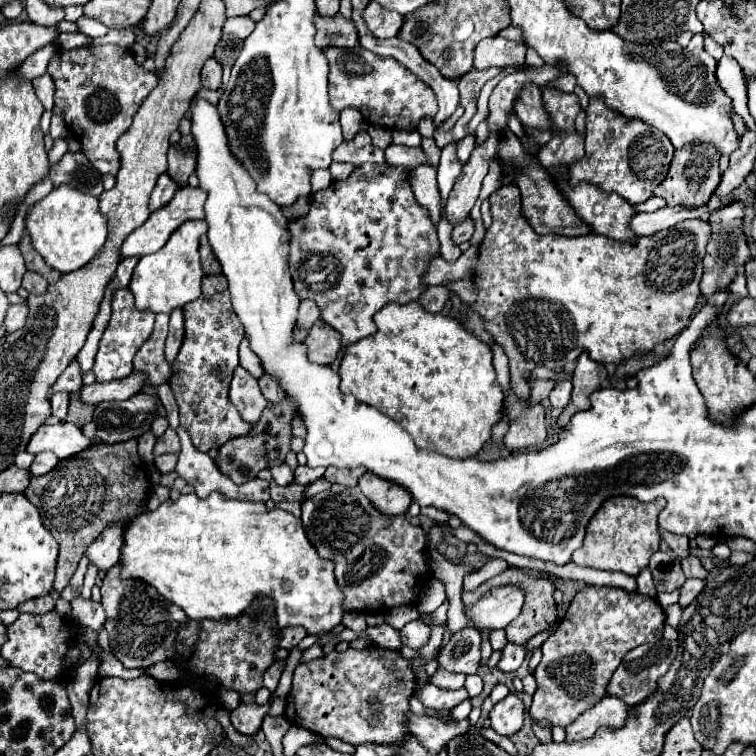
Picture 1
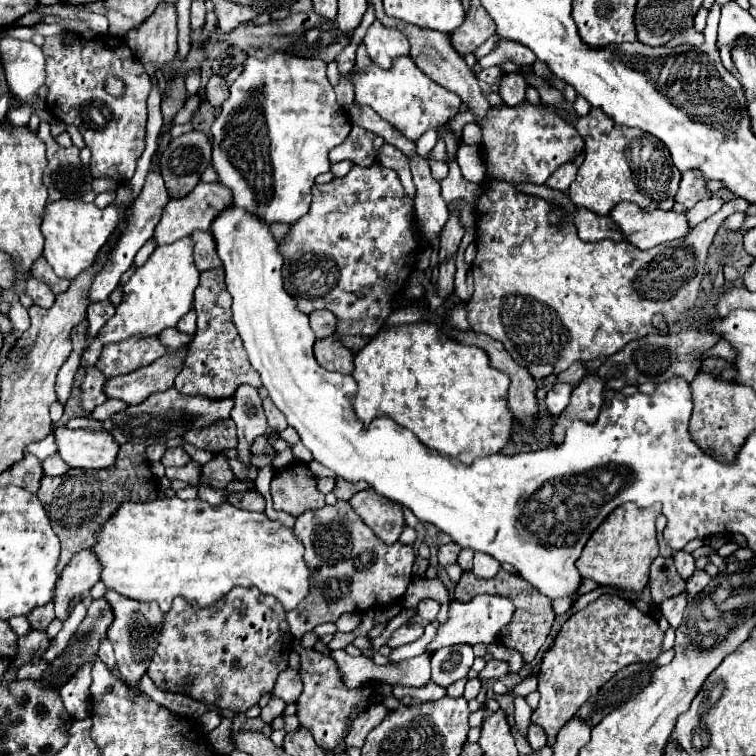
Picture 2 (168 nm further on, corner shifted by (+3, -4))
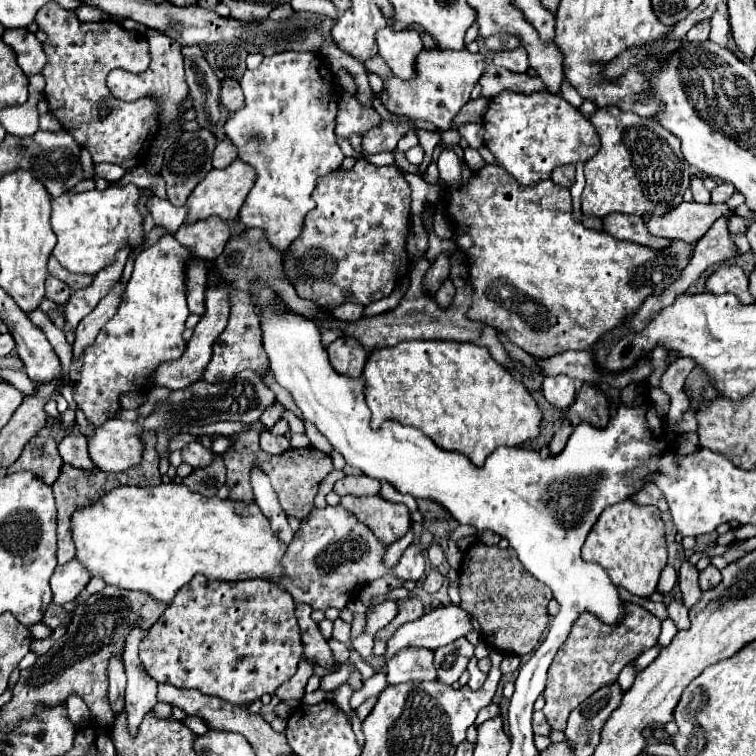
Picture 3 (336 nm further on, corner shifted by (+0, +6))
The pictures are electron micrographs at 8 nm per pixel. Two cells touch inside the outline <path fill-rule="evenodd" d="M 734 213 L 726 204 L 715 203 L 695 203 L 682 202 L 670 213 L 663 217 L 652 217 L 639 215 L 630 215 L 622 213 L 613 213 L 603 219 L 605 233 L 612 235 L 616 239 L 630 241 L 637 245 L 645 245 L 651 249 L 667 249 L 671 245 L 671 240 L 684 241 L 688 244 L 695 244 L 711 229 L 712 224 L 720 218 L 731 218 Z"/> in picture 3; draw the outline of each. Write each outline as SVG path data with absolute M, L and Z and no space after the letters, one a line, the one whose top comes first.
M682 202L675 209L671 209L670 213L666 213L663 217L643 216L643 220L646 222L647 229L650 233L657 237L663 237L668 240L684 241L688 244L695 244L700 241L702 237L706 236L706 233L711 229L712 224L720 218L731 218L734 213L726 204L715 203L695 203Z
M613 213L603 219L603 225L605 233L616 239L645 245L657 250L667 249L667 246L671 245L671 240L650 233L643 217L639 215Z

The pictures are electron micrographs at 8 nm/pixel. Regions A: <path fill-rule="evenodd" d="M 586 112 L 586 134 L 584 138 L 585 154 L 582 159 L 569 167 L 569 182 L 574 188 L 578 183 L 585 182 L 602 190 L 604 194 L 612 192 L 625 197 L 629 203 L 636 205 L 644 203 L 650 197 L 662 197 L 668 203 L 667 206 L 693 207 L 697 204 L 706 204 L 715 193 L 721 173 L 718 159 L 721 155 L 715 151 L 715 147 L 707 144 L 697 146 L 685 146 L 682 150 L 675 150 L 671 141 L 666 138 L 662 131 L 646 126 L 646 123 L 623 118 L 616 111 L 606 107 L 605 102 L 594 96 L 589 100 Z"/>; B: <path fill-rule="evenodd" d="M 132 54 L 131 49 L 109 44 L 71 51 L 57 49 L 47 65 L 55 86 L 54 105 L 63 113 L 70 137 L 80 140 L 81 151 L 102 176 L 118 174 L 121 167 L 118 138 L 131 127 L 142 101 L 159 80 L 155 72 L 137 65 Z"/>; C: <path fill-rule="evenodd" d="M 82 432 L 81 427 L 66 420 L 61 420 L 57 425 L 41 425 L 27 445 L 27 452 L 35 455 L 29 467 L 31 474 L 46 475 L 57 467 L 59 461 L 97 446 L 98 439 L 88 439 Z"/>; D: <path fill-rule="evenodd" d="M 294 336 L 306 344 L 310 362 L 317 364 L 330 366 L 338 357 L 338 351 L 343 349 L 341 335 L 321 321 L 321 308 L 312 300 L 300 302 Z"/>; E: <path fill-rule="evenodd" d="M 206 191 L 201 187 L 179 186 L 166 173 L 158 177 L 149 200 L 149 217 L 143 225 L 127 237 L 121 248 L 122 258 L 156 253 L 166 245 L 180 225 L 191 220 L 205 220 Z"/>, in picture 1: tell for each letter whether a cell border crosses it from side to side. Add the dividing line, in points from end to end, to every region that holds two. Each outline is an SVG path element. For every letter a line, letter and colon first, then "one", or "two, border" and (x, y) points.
A: two, border (675, 150), (667, 175), (652, 191), (654, 195)
B: one
C: two, border (35, 456), (43, 450), (50, 450), (60, 460)
D: two, border (320, 321), (318, 320), (309, 329), (308, 334), (302, 340)
E: two, border (179, 186), (164, 206), (150, 214)

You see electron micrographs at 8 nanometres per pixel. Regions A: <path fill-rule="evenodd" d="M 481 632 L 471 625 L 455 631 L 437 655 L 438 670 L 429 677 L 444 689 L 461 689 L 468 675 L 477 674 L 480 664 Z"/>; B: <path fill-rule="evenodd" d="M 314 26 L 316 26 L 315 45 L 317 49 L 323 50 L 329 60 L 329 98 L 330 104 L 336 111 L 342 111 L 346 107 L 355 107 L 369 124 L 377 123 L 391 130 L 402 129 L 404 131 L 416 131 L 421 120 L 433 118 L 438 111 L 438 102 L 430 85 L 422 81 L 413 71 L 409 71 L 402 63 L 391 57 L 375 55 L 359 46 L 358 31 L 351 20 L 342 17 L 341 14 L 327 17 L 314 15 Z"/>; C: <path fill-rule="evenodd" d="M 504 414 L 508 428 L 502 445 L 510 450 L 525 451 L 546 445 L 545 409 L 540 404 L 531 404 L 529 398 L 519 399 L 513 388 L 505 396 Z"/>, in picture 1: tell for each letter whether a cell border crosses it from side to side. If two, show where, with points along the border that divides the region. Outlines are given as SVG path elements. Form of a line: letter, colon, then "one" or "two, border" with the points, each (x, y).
A: two, border (438, 668), (453, 672), (467, 675)
B: two, border (358, 46), (356, 45), (351, 48), (334, 46), (322, 49)
C: one

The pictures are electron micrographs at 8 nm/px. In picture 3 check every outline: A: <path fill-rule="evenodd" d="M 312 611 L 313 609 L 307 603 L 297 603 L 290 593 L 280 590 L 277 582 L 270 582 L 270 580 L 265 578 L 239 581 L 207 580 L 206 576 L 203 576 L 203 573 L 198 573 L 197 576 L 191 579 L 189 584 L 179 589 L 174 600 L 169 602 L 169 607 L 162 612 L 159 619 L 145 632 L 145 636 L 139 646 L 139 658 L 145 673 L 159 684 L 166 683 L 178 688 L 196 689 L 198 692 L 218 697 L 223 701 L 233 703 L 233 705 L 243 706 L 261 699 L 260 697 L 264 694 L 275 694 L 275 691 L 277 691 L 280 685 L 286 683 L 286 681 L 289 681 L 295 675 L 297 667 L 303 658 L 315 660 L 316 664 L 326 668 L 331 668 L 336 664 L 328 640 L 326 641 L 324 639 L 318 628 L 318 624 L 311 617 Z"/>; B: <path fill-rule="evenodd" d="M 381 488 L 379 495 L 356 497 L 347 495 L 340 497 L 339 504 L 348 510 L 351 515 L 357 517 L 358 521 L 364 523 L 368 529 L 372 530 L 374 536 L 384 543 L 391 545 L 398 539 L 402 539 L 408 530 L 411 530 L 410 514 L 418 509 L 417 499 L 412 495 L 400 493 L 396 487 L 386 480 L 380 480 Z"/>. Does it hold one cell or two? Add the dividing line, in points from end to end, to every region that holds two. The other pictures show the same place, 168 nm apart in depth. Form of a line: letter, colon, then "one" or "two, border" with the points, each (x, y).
A: two, border (295, 602), (294, 615), (300, 631), (303, 657)
B: two, border (379, 495), (386, 500), (402, 502), (410, 512)

